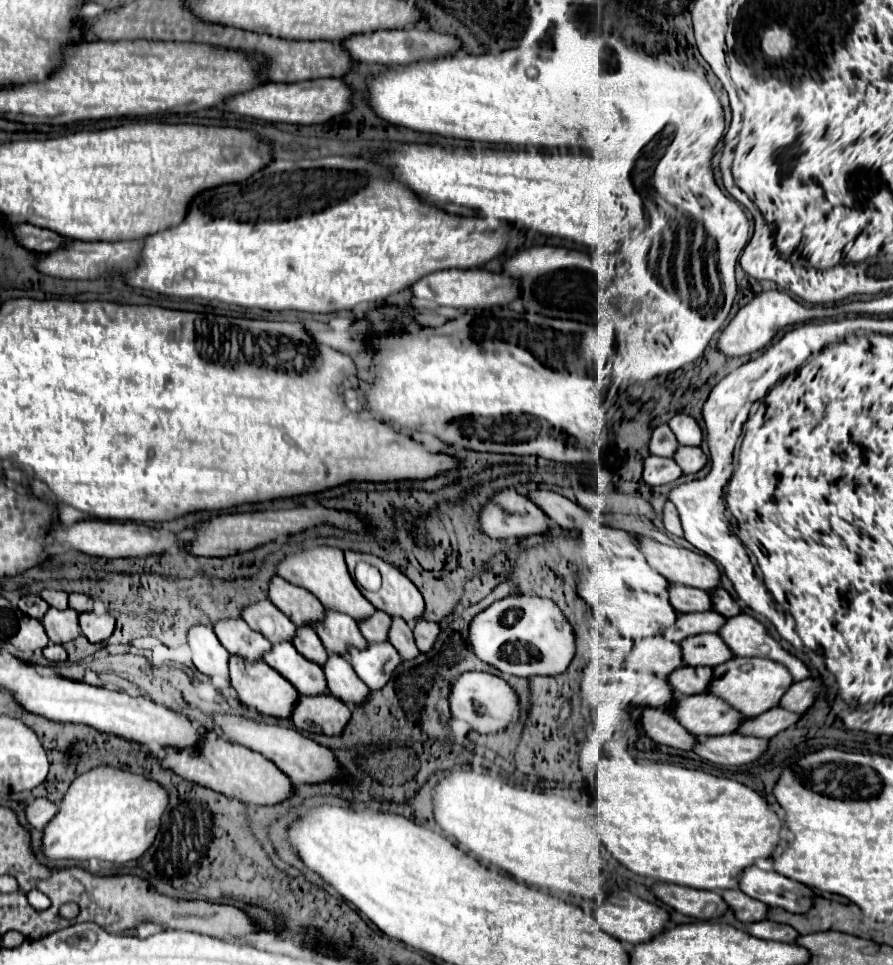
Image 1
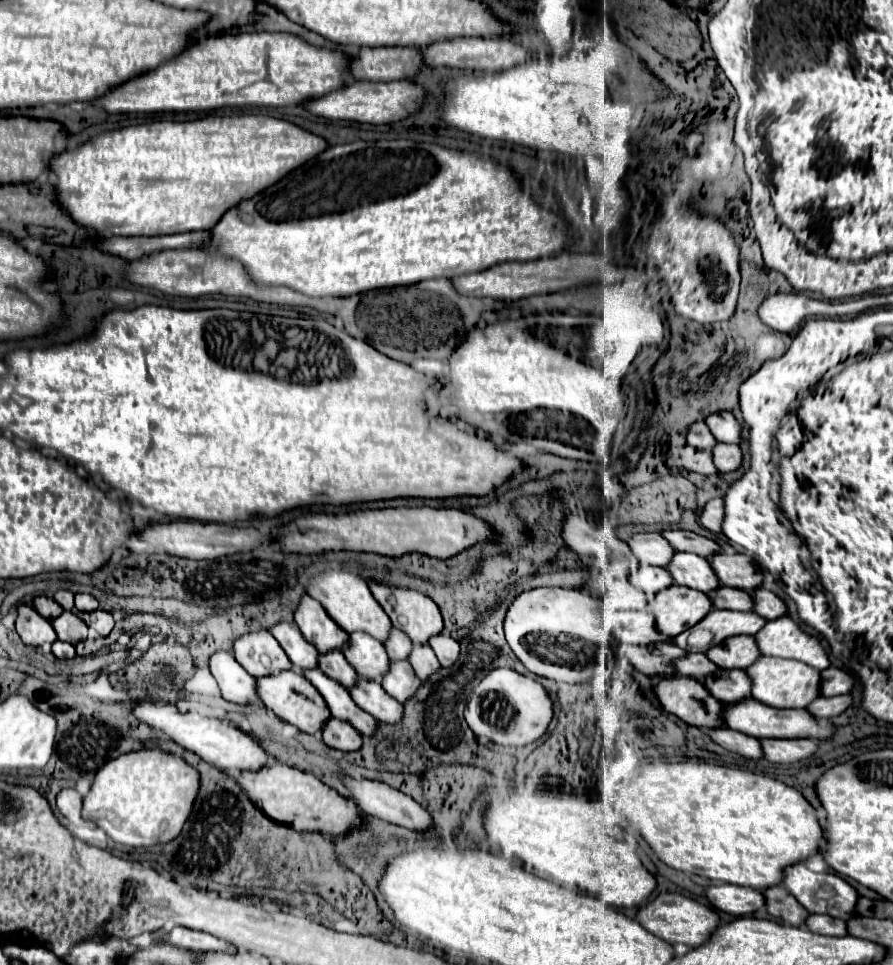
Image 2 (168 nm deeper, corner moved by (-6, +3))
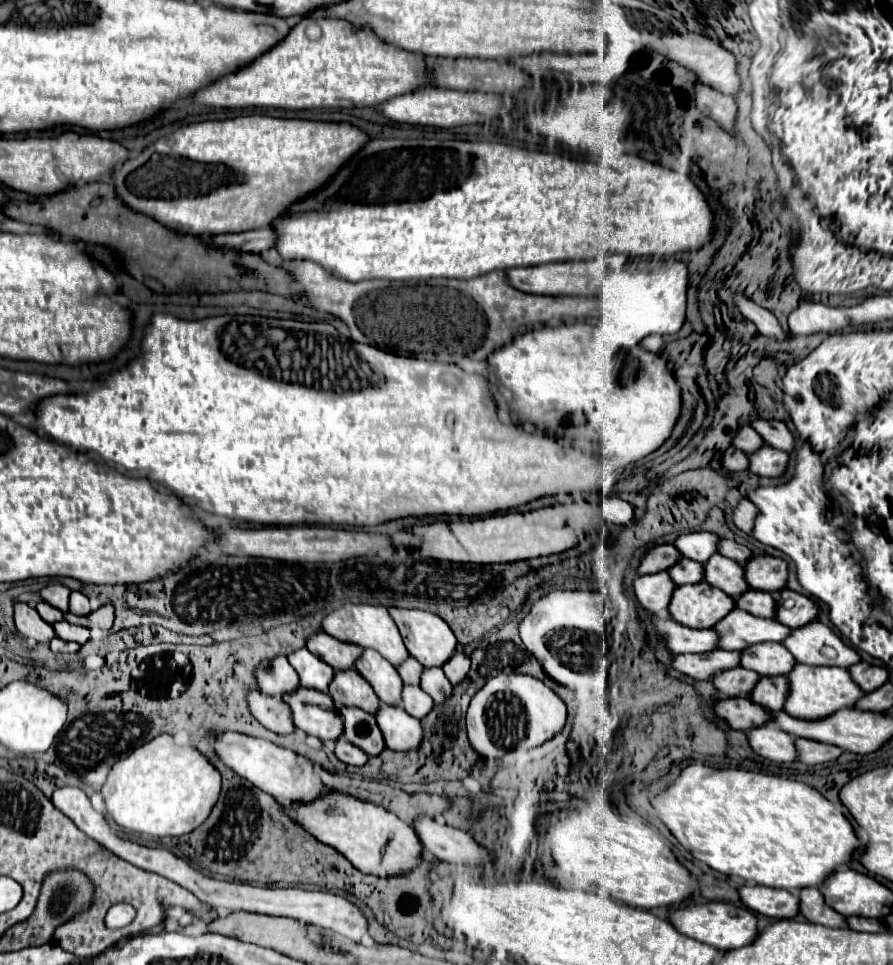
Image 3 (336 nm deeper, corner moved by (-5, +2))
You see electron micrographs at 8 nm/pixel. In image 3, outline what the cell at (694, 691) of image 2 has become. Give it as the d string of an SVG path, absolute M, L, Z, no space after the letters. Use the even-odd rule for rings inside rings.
M717 698L711 706L713 714L733 730L751 730L769 722L769 712L749 698Z

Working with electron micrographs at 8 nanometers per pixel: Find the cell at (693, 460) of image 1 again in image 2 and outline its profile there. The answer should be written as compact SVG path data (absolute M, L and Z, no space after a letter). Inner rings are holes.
M718 443L712 449L712 457L714 463L718 467L720 473L728 473L728 471L736 471L742 465L744 453L740 445L728 445L728 443Z

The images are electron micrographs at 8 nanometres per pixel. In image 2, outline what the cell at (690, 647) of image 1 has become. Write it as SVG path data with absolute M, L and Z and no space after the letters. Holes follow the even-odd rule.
M730 637L722 641L722 645L714 645L708 657L716 665L722 665L722 669L748 669L762 657L762 653L754 637Z

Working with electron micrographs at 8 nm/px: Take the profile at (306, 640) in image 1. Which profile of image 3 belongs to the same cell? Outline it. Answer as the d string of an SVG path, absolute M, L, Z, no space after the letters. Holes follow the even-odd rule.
M335 670L333 682L329 684L329 696L335 702L345 706L357 706L369 714L375 714L379 708L379 700L371 688L371 684L355 670Z

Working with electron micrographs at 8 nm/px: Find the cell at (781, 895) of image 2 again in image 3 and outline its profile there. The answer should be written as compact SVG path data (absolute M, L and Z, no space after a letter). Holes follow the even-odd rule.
M801 888L795 892L799 898L799 914L811 922L827 928L845 928L845 916L831 910L817 888Z

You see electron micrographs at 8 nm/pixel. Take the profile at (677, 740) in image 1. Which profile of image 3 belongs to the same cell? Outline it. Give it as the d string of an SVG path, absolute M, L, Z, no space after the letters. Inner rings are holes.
M773 724L757 726L747 732L747 742L751 750L767 760L773 762L793 762L795 760L795 738L791 734L785 734Z

